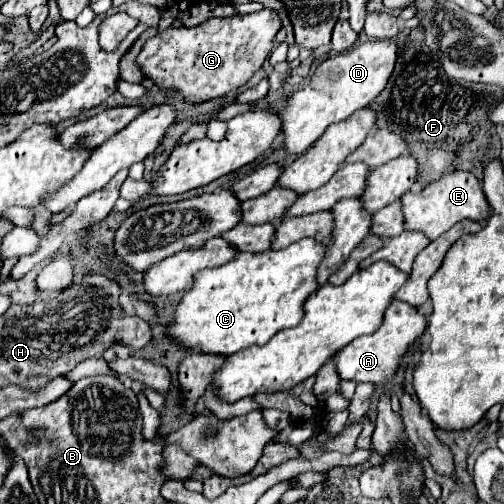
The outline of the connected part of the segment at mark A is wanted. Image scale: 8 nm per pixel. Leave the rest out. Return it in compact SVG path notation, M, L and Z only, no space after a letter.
M394 300L386 312L384 312L384 320L382 320L382 326L368 334L368 336L360 336L356 340L352 340L350 344L346 344L344 348L340 348L332 360L336 364L336 370L338 370L338 376L342 380L354 380L356 384L358 382L372 382L372 384L380 384L380 382L386 382L390 380L394 374L396 374L396 368L398 368L398 360L406 354L408 346L420 338L420 334L424 332L426 328L426 318L410 308L410 304L402 304L400 300Z

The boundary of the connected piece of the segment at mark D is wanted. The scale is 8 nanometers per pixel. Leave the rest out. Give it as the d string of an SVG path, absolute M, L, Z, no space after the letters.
M374 40L358 44L352 50L318 64L310 82L296 90L278 110L282 120L284 150L288 154L302 154L324 134L330 124L342 122L356 110L366 108L366 104L370 104L370 100L374 100L374 96L378 96L378 92L386 86L386 80L394 70L396 52L398 44L394 40Z

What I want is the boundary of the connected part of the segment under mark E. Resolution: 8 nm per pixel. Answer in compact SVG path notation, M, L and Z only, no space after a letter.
M452 172L446 174L442 180L428 184L420 194L406 192L402 198L402 212L404 212L404 230L416 230L426 234L430 240L436 240L440 234L448 232L456 222L468 220L484 220L490 214L490 206L482 192L480 180L470 172Z

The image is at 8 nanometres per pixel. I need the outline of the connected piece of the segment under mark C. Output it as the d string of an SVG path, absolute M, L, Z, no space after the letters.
M304 238L278 252L268 250L258 256L242 252L220 268L198 272L194 276L192 288L186 290L182 300L178 302L170 328L166 330L166 336L178 342L180 348L184 350L198 348L204 354L218 354L218 356L230 356L248 346L264 346L278 330L292 328L302 320L302 304L306 302L306 296L310 296L310 292L318 288L316 270L322 260L324 248L326 242L314 242L310 238Z

